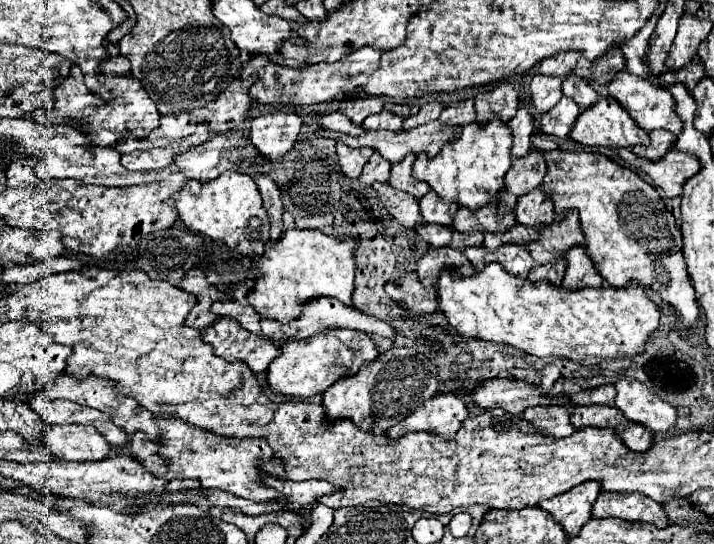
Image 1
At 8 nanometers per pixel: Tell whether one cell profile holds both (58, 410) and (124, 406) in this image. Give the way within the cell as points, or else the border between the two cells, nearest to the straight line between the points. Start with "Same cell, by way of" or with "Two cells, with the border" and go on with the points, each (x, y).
Two cells, with the border (47, 395), (51, 399), (74, 401), (79, 405), (84, 405), (86, 408), (102, 411), (118, 426)

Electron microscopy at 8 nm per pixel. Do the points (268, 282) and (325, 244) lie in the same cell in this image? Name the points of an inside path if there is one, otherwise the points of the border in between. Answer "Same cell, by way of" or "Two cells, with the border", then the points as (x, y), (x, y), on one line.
Same cell, by way of (274, 277)

